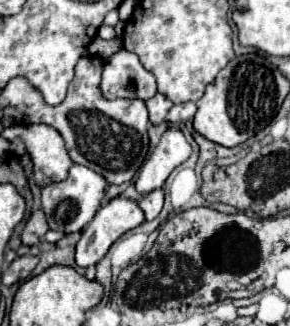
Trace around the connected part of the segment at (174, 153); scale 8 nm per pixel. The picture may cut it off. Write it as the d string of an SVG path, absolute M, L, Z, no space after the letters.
M169 128L157 148L151 152L149 160L141 166L135 186L139 194L149 194L157 188L161 188L167 180L167 176L183 164L191 156L191 146L187 144L185 136L177 128Z

